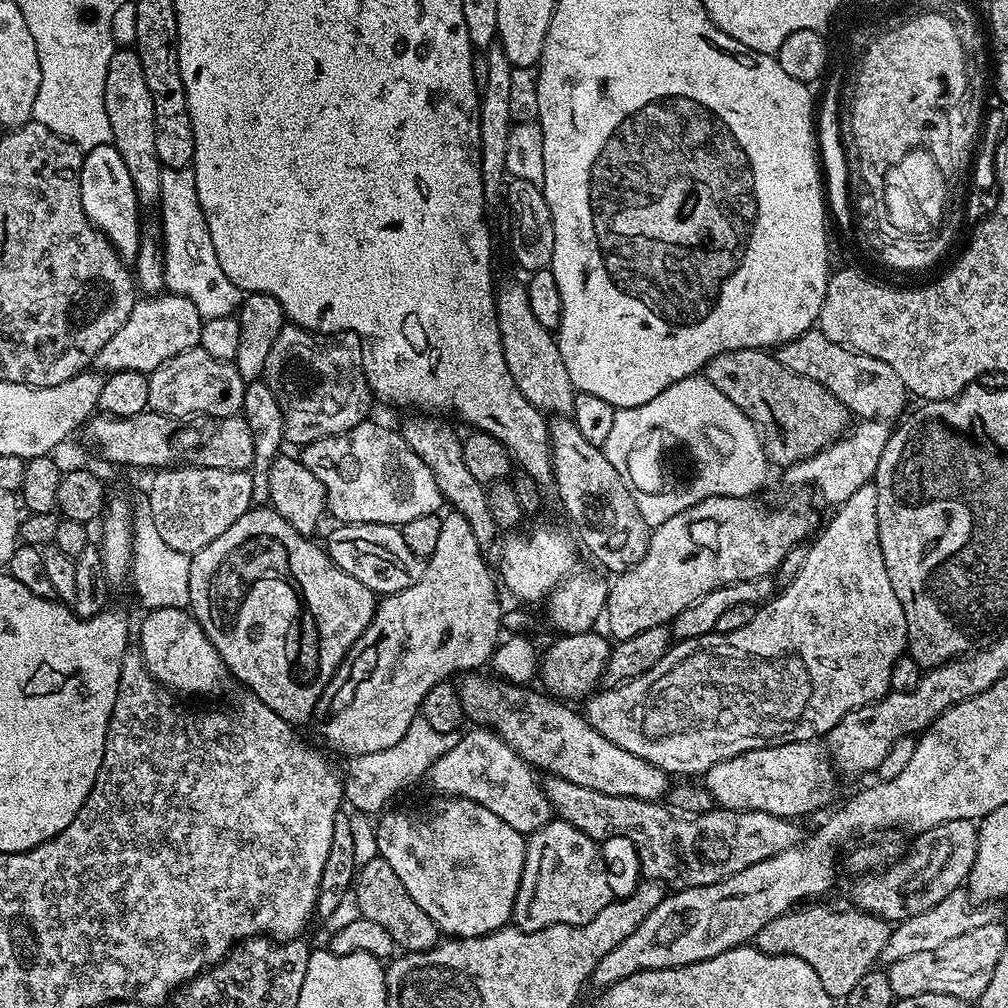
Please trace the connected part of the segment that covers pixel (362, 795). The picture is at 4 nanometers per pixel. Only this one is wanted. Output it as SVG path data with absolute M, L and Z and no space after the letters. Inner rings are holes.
M422 718L413 720L410 730L406 730L406 734L402 734L402 742L398 742L386 750L378 750L374 754L355 757L353 764L356 765L349 772L346 772L345 801L349 805L352 803L351 807L355 811L367 814L379 813L385 807L383 804L395 792L403 790L404 784L415 782L416 772L412 769L412 763L415 760L420 770L427 770L433 762L442 758L442 754L446 754L446 750L450 750L450 746L458 746L459 741L460 736L457 733L434 730Z

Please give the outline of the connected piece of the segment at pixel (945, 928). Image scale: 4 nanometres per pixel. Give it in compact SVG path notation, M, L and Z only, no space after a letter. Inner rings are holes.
M967 887L956 888L946 894L946 898L938 902L938 906L922 910L922 914L914 914L914 918L899 921L888 933L888 941L880 960L889 965L902 958L910 958L910 954L922 954L922 950L938 950L938 946L959 938L961 934L966 934L966 930L978 930L978 926L997 923L1001 919L1000 907L996 902L984 902L977 906L968 895Z

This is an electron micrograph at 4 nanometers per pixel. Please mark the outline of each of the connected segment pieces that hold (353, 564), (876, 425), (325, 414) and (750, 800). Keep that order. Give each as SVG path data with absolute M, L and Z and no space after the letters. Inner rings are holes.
M340 524L328 536L326 543L328 557L350 578L358 578L362 586L377 594L387 594L389 592L401 592L418 582L424 573L425 557L419 556L406 546L401 529L395 524Z
M860 420L849 427L847 433L826 446L818 454L783 469L784 480L788 484L817 484L820 496L831 506L839 506L862 486L873 483L878 470L878 458L886 450L886 442L892 436L893 429L886 420Z
M285 323L284 329L274 338L274 347L266 358L266 366L262 377L270 386L274 398L284 415L284 439L289 445L303 446L321 440L327 436L337 436L349 432L354 426L369 419L368 412L374 405L372 389L364 373L364 349L362 341L354 332L339 334L320 334L309 332L307 328L299 328L297 324ZM340 368L352 368L352 376L347 376Z
M803 740L782 746L751 748L734 758L726 758L722 762L710 766L710 770L703 773L702 787L722 808L739 812L765 812L775 816L801 818L800 816L808 816L811 812L818 811L823 804L831 802L832 795L836 792L836 779L838 779L838 773L828 758L827 747L816 740Z

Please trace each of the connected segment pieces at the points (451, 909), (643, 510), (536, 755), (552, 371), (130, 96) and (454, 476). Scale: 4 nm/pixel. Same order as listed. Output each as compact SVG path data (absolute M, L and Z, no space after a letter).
M440 796L429 808L400 808L397 812L387 812L385 811L379 817L381 820L378 820L375 825L379 856L386 862L390 862L390 870L394 870L394 874L398 874L398 878L402 878L402 886L406 886L410 898L414 898L414 902L418 902L418 906L422 910L426 910L426 914L430 914L430 918L439 926L445 937L485 936L491 932L497 932L499 928L505 927L511 921L514 898L518 894L518 886L522 882L522 870L526 862L525 833L514 830L514 826L506 826L506 822L502 822L502 818L498 818L498 814L490 814L490 810L486 810L486 806L478 806L478 802L470 802L461 796Z
M703 374L687 376L662 390L658 398L650 398L650 402L642 402L642 406L633 408L617 408L614 414L614 423L610 430L610 448L620 444L620 428L624 422L686 422L686 426L708 426L708 452L704 458L698 458L698 462L692 462L694 470L698 470L696 484L688 488L688 492L683 492L680 496L664 496L663 498L653 498L640 494L640 501L634 498L638 511L645 518L650 528L656 528L666 518L674 518L682 510L702 502L706 498L715 496L751 496L759 493L759 488L763 486L764 479L768 476L770 461L764 452L764 447L760 441L760 431L714 386L714 382L707 380Z
M484 674L459 677L460 701L465 717L473 725L491 728L504 739L506 746L513 748L533 768L574 782L574 786L598 790L598 794L618 794L622 798L657 802L669 795L669 773L598 734L598 730L588 725L587 719L577 709L577 713L572 709L574 707L552 698L540 700L541 693L536 693L535 687L511 684L509 680L492 674L480 675Z
M523 283L504 284L495 289L496 317L502 338L506 366L525 398L545 414L568 414L572 411L574 389L557 337L530 310L528 289Z
M120 46L113 51L110 66L106 66L104 101L106 118L110 118L112 143L118 154L122 154L126 170L130 170L136 201L141 206L155 205L160 199L162 165L154 146L154 98L150 98L150 86L146 86L146 74L142 74L142 62L135 47Z
M414 412L405 416L408 417L398 426L400 436L415 453L419 454L426 466L429 466L439 492L443 494L449 505L452 504L451 509L462 514L469 522L480 548L488 550L494 542L497 543L500 529L490 512L485 485L478 482L466 467L461 435L457 435L455 430L444 421L432 417L435 415Z

